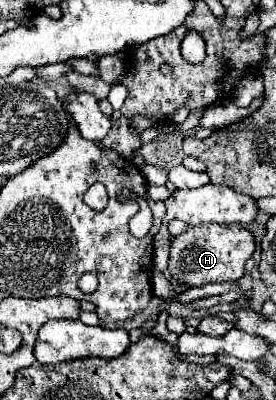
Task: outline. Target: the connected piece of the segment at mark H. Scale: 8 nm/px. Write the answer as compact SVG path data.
M204 224L192 226L176 236L170 246L168 268L174 278L186 286L204 286L210 282L234 282L244 274L244 264L254 254L254 236L240 224Z

